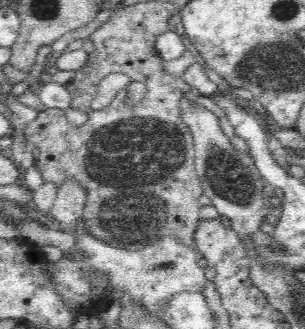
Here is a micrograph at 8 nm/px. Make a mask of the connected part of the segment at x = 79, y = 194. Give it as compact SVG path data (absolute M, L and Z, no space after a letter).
M66 180L58 188L56 199L48 213L58 221L60 232L76 234L76 225L83 221L86 200L86 190L76 180Z

